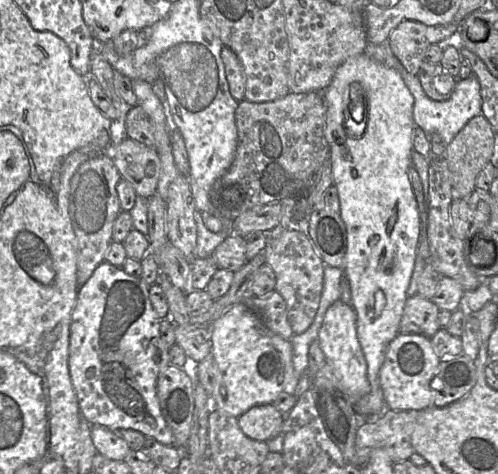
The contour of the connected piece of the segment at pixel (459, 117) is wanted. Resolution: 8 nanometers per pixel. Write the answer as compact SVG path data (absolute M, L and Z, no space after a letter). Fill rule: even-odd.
M387 41L384 65L394 68L400 73L406 86L413 95L413 120L415 125L420 127L426 134L438 134L441 137L444 146L449 145L470 119L481 114L482 98L480 82L474 73L466 79L457 81L455 90L449 99L445 101L435 101L425 94L418 76L409 73L394 56Z

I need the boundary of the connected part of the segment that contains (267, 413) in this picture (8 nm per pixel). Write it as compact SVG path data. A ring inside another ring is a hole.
M268 403L251 407L237 419L240 429L247 437L267 441L281 433L286 414Z

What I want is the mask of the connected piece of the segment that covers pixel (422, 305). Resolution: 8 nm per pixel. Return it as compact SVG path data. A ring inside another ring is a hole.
M418 293L407 297L399 323L399 332L433 336L440 329L439 311L431 299Z

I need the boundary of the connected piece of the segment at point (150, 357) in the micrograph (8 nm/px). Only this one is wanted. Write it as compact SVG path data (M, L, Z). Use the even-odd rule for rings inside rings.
M102 262L80 288L72 312L69 334L69 372L85 420L112 431L134 429L160 443L175 445L162 416L156 390L159 373L170 364L169 346L159 334L160 317L149 299L149 286L108 262Z

